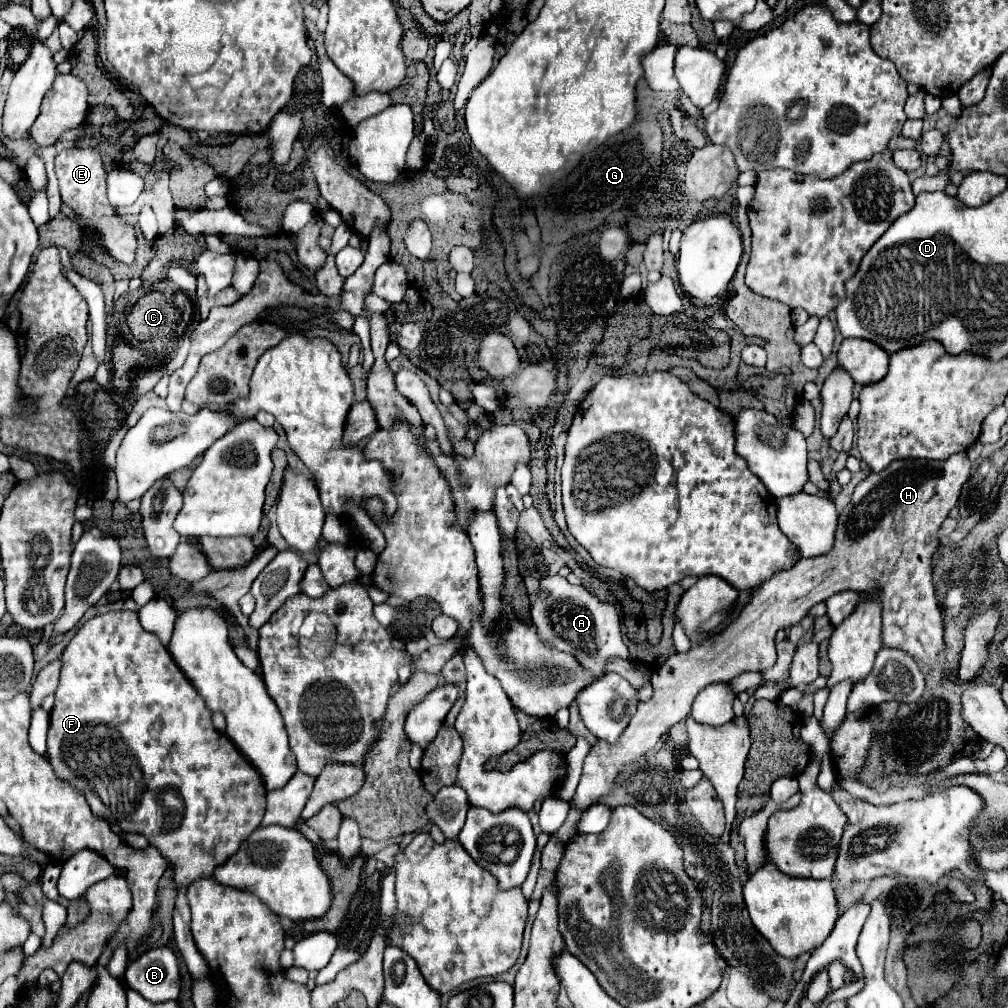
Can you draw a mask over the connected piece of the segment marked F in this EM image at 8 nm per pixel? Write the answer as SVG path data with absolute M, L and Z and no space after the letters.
M108 611L106 615L98 615L88 619L78 633L70 639L70 643L64 647L62 651L62 671L60 671L60 681L58 681L58 689L54 693L56 701L54 707L50 711L50 729L48 729L48 761L54 767L54 773L58 779L66 781L70 787L78 789L92 813L96 817L106 819L110 825L118 825L122 831L132 831L132 833L140 833L148 839L150 845L154 845L156 849L160 849L160 853L170 859L172 865L176 865L174 869L174 881L178 885L178 899L176 899L176 911L174 911L174 943L192 975L192 981L202 981L202 979L210 979L212 973L208 971L208 963L202 957L202 953L196 949L192 933L190 933L190 911L188 911L188 901L186 901L186 889L188 883L196 881L202 875L212 875L214 867L218 867L220 863L224 863L230 855L234 855L240 847L240 843L262 823L264 817L264 809L266 809L266 791L264 791L264 783L258 775L258 771L244 759L244 755L240 755L238 761L238 749L234 747L234 743L224 735L218 733L212 727L212 713L206 709L204 701L200 699L198 691L192 687L192 683L188 683L186 675L176 667L176 663L172 661L172 657L168 655L166 647L162 645L160 637L156 633L146 631L140 625L138 613L136 611Z

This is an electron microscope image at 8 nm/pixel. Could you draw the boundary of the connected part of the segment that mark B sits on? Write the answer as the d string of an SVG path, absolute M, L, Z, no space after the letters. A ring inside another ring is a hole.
M154 947L142 953L128 965L124 979L130 989L152 1003L178 999L180 995L180 967L170 947Z

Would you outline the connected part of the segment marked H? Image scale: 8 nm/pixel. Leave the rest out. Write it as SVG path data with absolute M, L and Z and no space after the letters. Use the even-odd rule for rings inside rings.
M966 453L944 461L896 459L886 469L870 473L858 483L852 501L840 513L836 547L828 555L800 559L796 567L776 573L768 585L760 587L740 611L740 615L712 641L692 647L688 653L674 653L652 675L654 697L638 703L638 711L622 737L610 745L598 741L584 759L580 783L570 805L582 817L598 799L612 793L620 769L652 751L670 727L690 715L694 697L708 685L732 681L746 671L766 671L776 663L774 635L802 621L820 601L838 591L866 591L882 605L884 647L904 649L910 657L928 667L946 653L944 617L936 601L932 583L932 557L940 545L938 531L942 521L960 497L960 489L970 475Z

